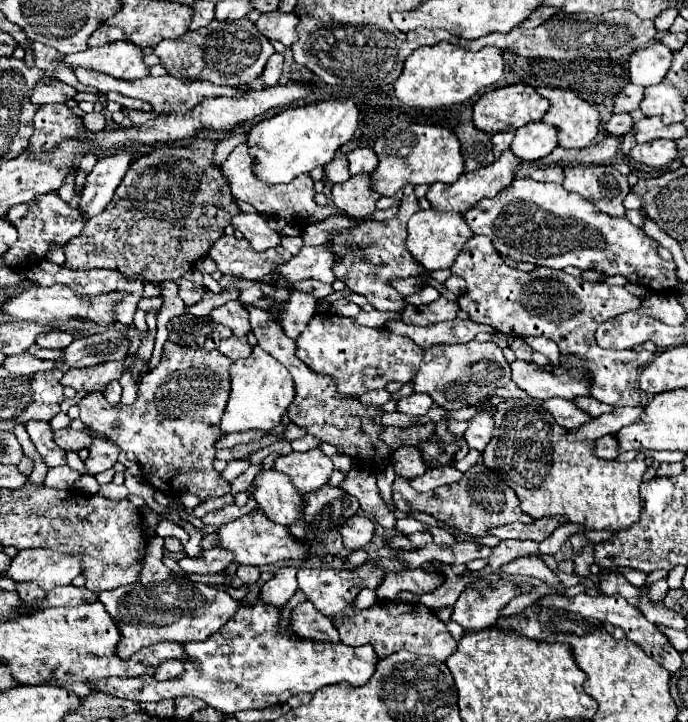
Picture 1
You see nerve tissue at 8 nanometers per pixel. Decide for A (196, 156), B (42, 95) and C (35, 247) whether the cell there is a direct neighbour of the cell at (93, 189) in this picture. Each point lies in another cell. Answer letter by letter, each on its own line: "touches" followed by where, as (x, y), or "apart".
A: touches (113, 193)
B: apart
C: touches (81, 213)

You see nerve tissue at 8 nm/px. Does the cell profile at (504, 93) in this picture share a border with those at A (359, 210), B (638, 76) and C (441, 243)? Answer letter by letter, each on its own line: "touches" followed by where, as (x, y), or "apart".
A: apart
B: apart
C: apart

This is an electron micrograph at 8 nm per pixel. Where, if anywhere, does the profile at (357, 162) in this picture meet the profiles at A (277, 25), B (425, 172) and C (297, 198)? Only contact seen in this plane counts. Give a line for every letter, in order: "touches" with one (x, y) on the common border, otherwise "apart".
A: apart
B: touches (377, 159)
C: apart

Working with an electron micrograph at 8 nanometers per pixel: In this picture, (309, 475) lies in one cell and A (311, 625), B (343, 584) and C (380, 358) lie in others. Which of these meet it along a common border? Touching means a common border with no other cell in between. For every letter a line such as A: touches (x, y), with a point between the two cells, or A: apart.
A: apart
B: apart
C: apart

